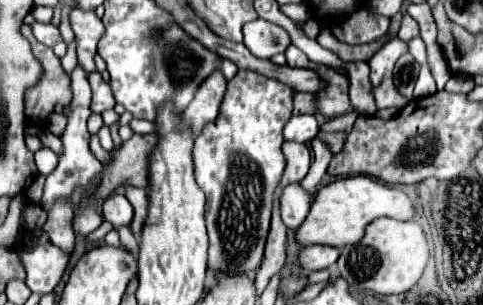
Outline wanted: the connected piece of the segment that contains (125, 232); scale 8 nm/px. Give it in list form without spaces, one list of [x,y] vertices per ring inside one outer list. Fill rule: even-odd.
[[[120,227],[118,233],[120,233],[120,243],[122,243],[122,247],[126,247],[126,249],[132,251],[132,253],[136,253],[136,251],[138,251],[138,237],[132,233],[132,229],[130,229],[130,227]]]

